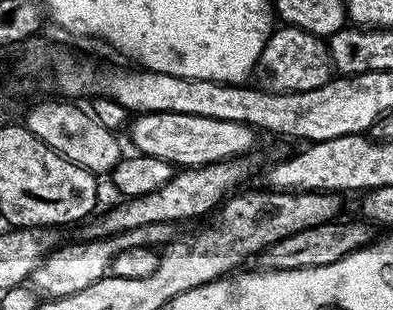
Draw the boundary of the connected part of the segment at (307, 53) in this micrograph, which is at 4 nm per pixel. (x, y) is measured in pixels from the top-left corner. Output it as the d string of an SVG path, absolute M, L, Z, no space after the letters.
M279 25L272 30L269 41L265 41L265 49L261 49L253 83L273 93L297 93L325 85L332 75L331 48L326 38L305 29Z

